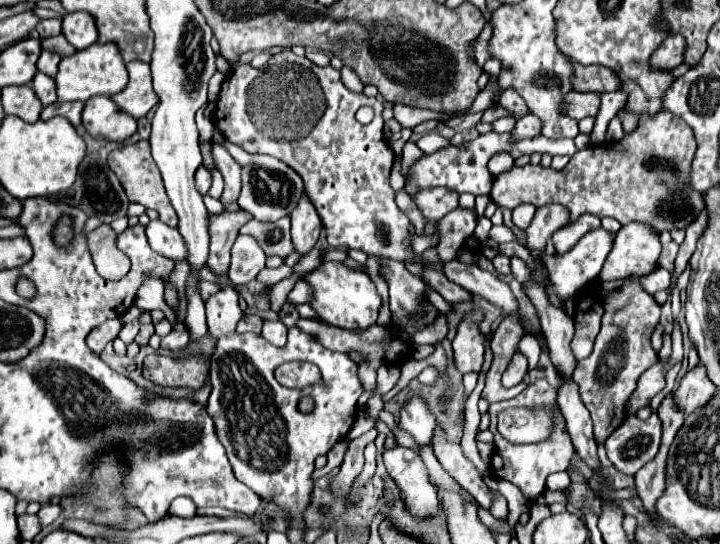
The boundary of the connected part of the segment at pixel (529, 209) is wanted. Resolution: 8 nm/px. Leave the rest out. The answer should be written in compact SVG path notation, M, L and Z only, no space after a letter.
M522 204L520 208L514 208L512 220L514 220L514 224L516 224L518 228L526 230L528 224L530 224L530 220L532 220L532 216L534 216L534 212L536 212L536 208L534 208L532 204Z

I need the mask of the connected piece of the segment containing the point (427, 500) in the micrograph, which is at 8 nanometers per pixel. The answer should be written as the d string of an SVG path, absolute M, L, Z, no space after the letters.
M394 440L394 446L384 450L384 464L388 474L392 476L392 480L396 480L398 488L402 490L402 498L408 506L408 510L416 516L432 516L438 510L438 488L436 484L430 480L428 476L428 468L420 456L418 448L408 448L408 446L400 446Z

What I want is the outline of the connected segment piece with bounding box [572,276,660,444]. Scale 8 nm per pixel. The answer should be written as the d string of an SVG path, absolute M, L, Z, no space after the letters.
M630 276L608 292L604 298L602 328L596 336L594 352L588 358L578 360L572 374L574 382L580 386L580 398L592 416L598 444L602 444L606 436L610 436L610 432L626 418L626 400L634 392L636 380L658 360L650 338L660 322L660 306L644 290L640 278L642 276Z

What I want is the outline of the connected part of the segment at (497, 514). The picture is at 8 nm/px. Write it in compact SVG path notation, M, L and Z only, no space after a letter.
M492 490L492 506L490 506L490 514L492 514L494 518L504 518L504 516L508 514L506 498L504 498L500 492L496 492L496 490Z

